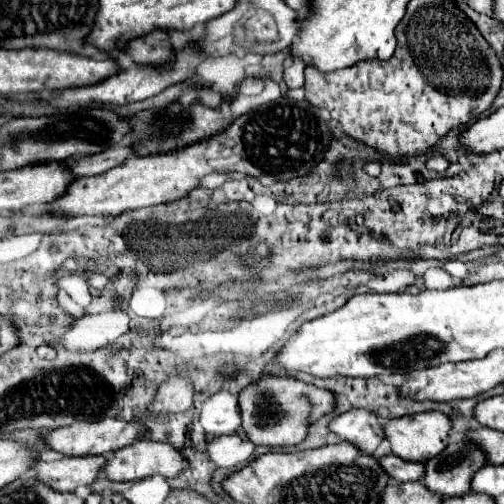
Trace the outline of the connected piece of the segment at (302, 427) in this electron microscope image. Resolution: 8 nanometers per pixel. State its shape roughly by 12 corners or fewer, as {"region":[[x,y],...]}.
{"region":[[261,375],[239,393],[255,445],[287,447],[329,413],[331,395]]}

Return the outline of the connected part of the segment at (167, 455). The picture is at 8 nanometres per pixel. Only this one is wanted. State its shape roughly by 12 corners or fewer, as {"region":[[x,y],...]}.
{"region":[[139,439],[107,455],[111,481],[151,475],[171,479],[183,455],[167,443]]}

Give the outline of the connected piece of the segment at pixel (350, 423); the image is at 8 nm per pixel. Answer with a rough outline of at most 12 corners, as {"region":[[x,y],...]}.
{"region":[[347,411],[329,421],[341,441],[373,455],[383,441],[377,415]]}

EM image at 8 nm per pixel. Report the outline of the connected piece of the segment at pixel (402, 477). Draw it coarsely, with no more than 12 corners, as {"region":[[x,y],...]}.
{"region":[[395,455],[377,461],[399,483],[421,481],[425,465],[405,463]]}

